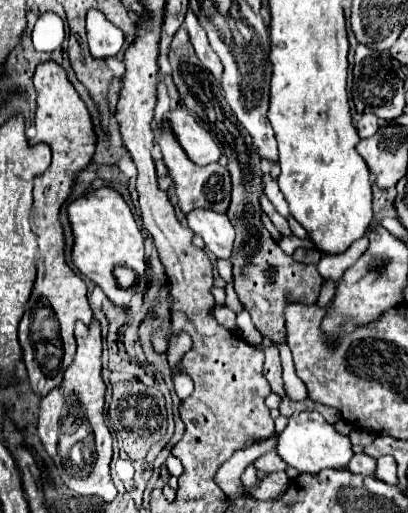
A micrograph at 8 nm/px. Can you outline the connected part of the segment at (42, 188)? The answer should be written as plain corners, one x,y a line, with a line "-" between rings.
53,60
41,62
33,74
33,86
37,92
37,110
35,110
35,138
29,144
47,144
53,152
51,166
37,174
33,180
33,214
31,226
39,242
39,258
35,262
37,278
33,284
33,294
25,304
25,314
19,322
19,344
23,350
23,362
29,372
29,382
33,392
47,396
51,388
61,386
63,372
71,364
75,354
73,328
81,320
91,322
93,312
87,302
87,284
83,278
67,266
65,262
65,232
59,222
61,206
75,188
77,172
85,170
93,160
97,134
93,130
93,120
85,102
79,98
77,90
67,78
67,72

